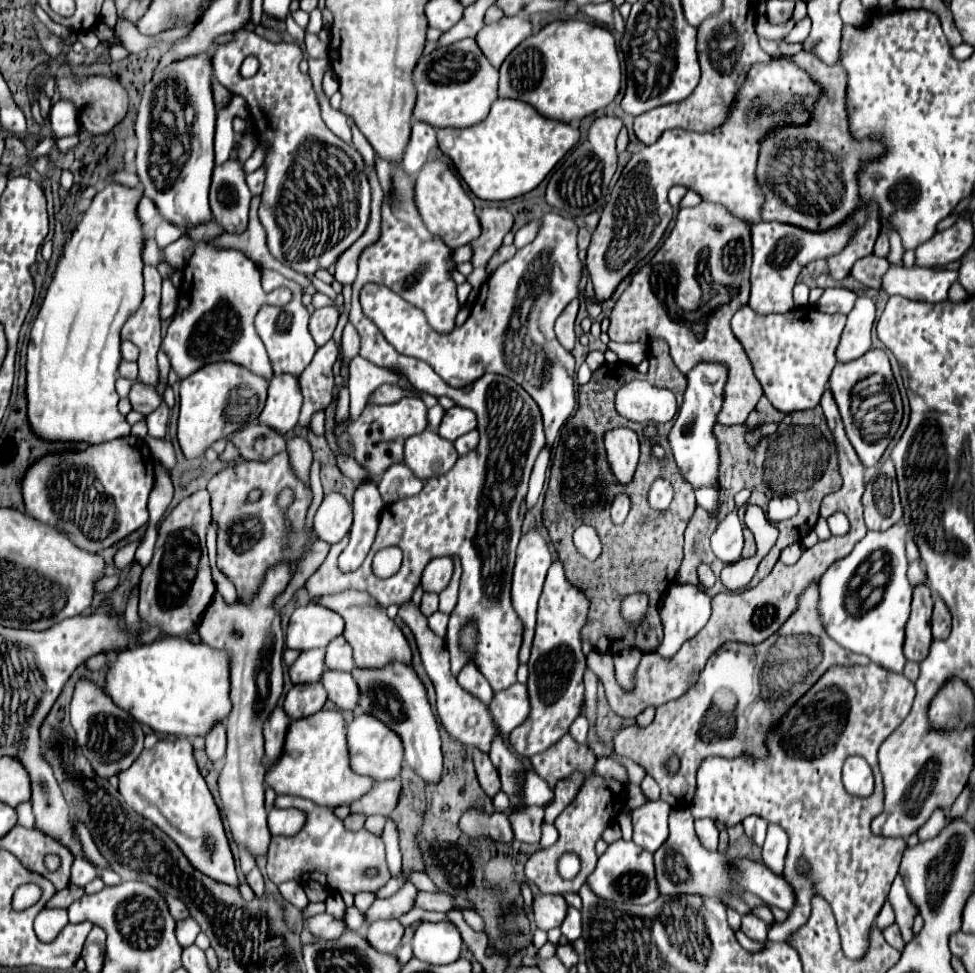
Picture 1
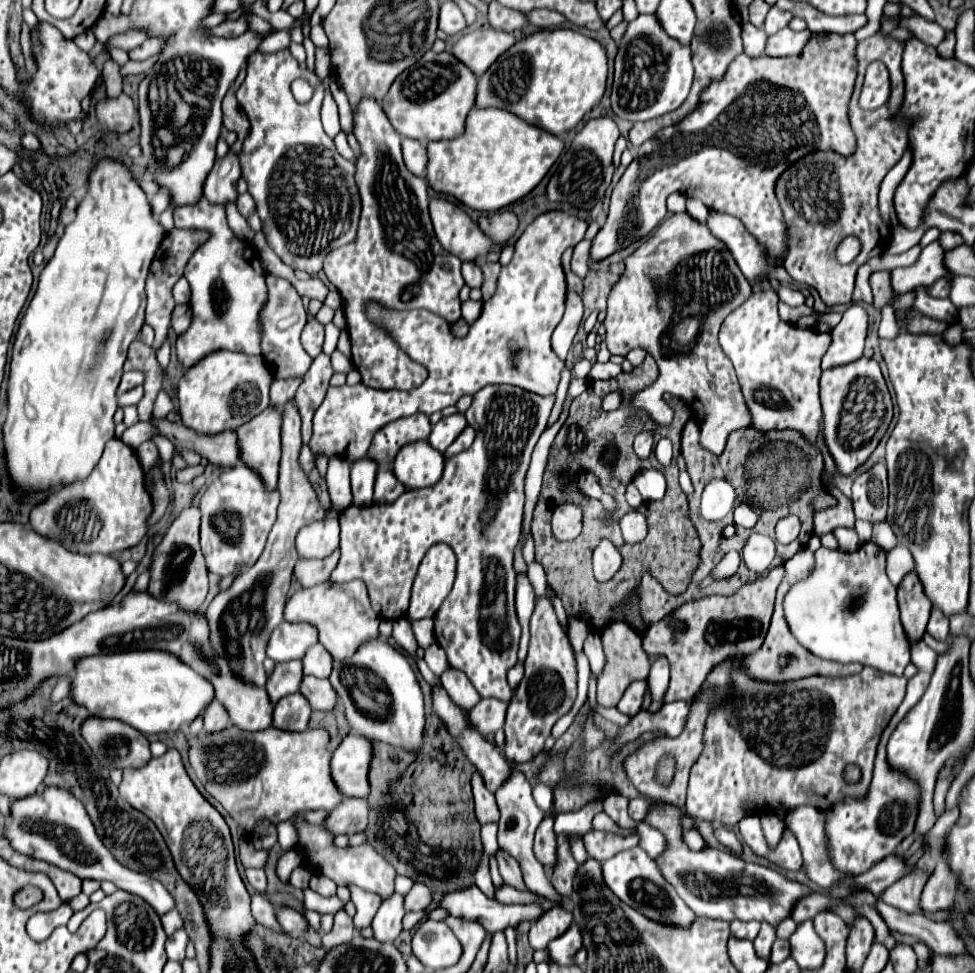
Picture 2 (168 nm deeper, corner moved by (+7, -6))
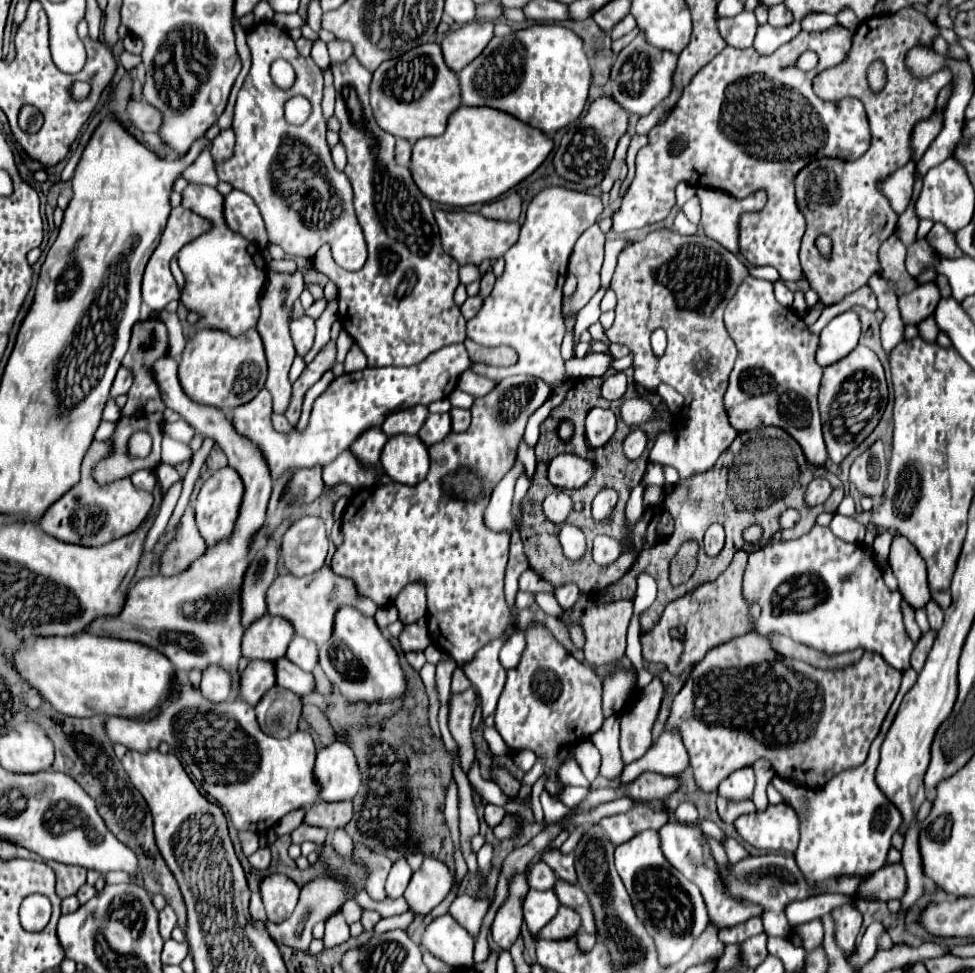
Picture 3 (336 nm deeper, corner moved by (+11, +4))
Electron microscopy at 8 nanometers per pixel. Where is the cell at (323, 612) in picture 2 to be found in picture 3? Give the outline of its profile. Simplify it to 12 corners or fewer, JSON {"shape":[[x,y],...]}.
{"shape":[[328,565],[306,577],[278,575],[268,613],[322,647],[336,609],[378,609]]}

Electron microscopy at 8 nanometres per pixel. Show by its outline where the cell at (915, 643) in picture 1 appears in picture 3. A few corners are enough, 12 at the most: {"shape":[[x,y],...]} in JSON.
{"shape":[[900,533],[890,547],[890,567],[912,607],[930,601],[926,565]]}

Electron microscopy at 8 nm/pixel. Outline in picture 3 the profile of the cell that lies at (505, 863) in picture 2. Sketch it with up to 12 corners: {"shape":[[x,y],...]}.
{"shape":[[536,863],[528,873],[528,885],[550,891],[558,881],[556,873]]}

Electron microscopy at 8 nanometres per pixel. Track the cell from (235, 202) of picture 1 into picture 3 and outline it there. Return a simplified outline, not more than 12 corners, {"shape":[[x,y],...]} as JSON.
{"shape":[[222,129],[212,141],[214,161],[224,161],[234,151],[234,131]]}

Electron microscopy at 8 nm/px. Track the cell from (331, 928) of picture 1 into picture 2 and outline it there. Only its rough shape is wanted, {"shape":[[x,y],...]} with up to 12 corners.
{"shape":[[282,907],[278,911],[280,927],[290,935],[308,929],[296,909]]}

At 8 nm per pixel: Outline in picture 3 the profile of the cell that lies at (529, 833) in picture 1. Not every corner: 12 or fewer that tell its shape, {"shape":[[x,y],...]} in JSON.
{"shape":[[544,851],[542,861],[570,883],[576,883],[574,855]]}

